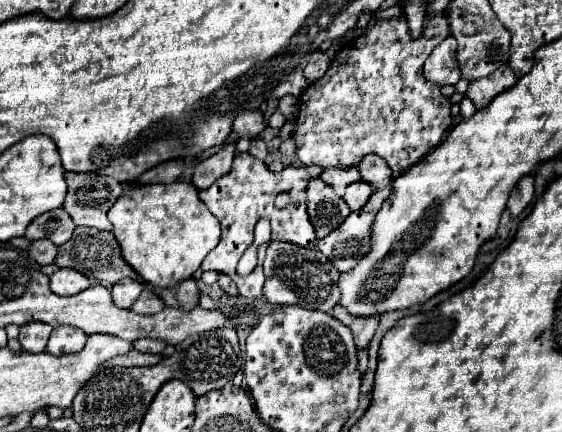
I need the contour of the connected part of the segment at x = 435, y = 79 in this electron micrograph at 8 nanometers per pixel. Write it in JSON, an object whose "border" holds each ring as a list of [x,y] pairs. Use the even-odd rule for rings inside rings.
{"border":[[[447,36],[441,44],[437,44],[425,62],[425,70],[423,70],[425,80],[437,86],[457,84],[461,76],[459,76],[455,52],[457,52],[457,42],[453,40],[453,36]]]}

